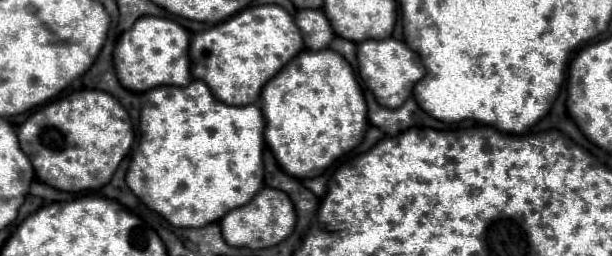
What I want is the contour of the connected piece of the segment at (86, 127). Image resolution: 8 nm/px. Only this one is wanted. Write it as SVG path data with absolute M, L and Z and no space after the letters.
M78 90L36 110L18 128L18 140L22 152L30 158L36 176L44 184L64 192L82 192L82 190L98 190L110 182L118 164L130 152L130 146L134 142L134 130L128 112L120 106L116 98L112 98L102 90Z

